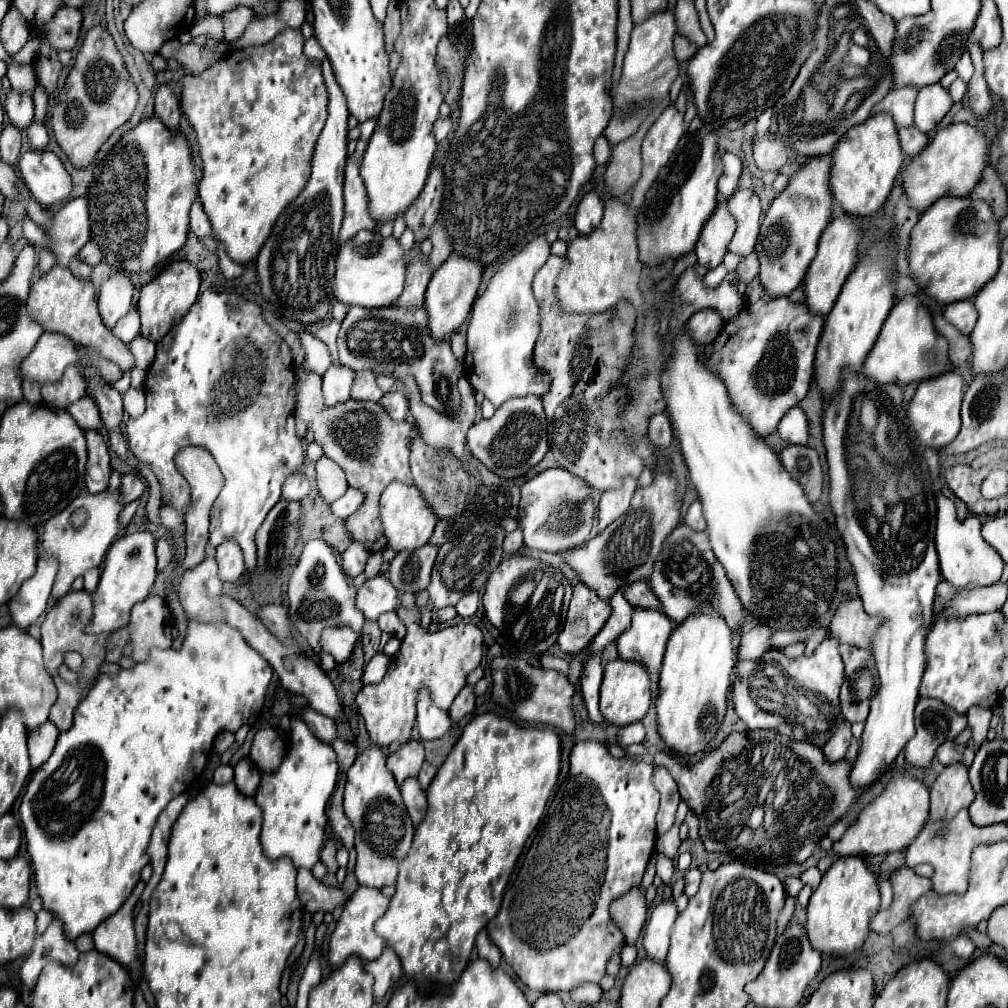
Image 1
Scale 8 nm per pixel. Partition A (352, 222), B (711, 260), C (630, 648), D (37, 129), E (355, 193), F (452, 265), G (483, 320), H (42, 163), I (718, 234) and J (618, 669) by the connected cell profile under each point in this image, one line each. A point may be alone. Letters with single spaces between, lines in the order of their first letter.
A E
B I
C
D
F
G
H
J

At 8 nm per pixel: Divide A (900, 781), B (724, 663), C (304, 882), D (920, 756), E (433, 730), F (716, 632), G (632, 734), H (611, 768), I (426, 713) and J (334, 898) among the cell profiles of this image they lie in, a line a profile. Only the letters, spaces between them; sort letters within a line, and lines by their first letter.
A
B F
C J
D
E I
G
H

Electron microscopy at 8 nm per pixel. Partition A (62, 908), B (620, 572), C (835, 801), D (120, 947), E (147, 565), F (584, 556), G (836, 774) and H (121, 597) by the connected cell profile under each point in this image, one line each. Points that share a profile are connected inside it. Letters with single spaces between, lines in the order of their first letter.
A
B F
C G
D
E H

